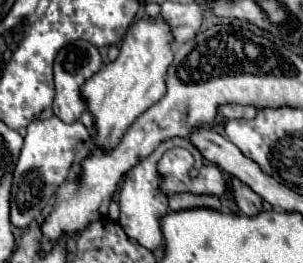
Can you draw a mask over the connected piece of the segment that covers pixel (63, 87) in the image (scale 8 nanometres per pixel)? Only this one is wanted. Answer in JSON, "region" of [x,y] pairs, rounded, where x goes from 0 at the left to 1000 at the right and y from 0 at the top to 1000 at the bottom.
{"region":[[[251,156],[251,163],[224,163],[178,232],[178,316],[185,316],[185,369],[178,369],[178,437],[198,445],[211,468],[244,468],[264,452],[264,437],[277,430],[284,399],[264,369],[264,331],[277,323],[284,300],[297,300],[310,278],[323,278],[337,255],[337,217],[323,202],[323,186],[290,163],[290,156]]]}

